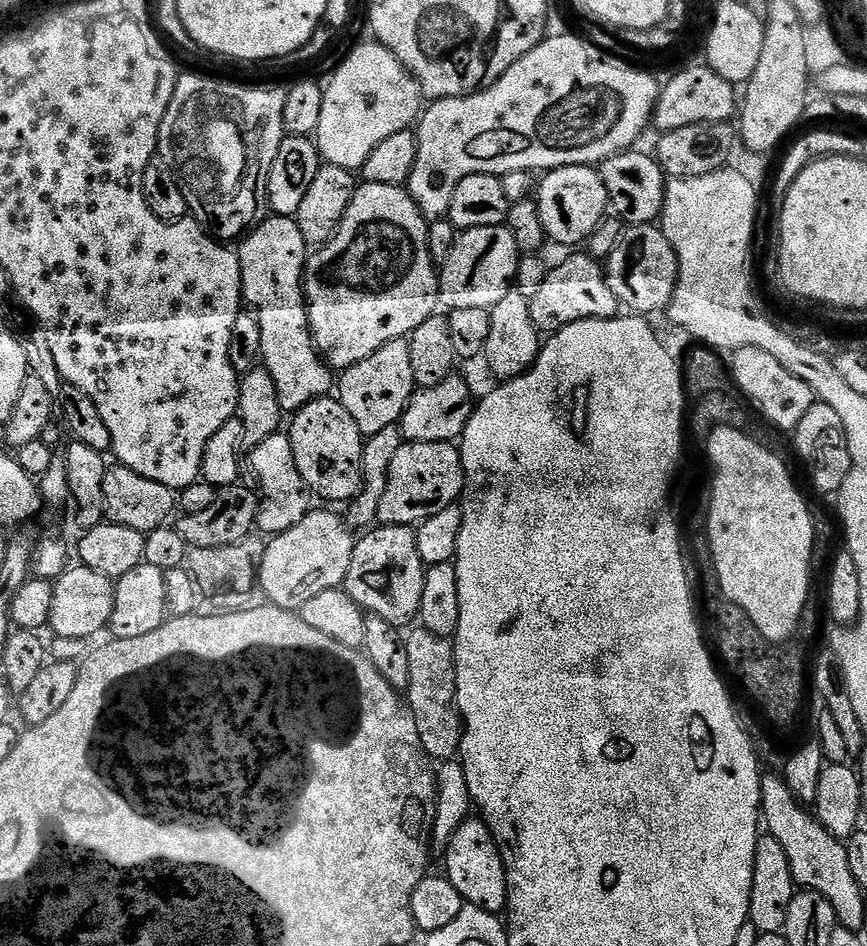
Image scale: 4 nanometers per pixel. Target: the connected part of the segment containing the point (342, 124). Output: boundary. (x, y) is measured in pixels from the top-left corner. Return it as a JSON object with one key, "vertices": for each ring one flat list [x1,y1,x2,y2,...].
{"vertices":[[378,42,372,44,360,44,344,61,340,64,340,69,332,76,332,81,326,84,324,88,324,101,322,102,322,118,318,118,318,130,314,133,314,143,316,149,320,152,320,159,325,164,333,164,334,166,342,166,343,168,351,168,353,170,363,169,366,158,370,158,370,154,374,154,376,149,382,142,386,142,386,138,390,138,390,134,398,134,399,132,409,131,417,123,418,117,422,112,422,93,419,84,413,80,412,75,403,68,398,62,398,58,394,58,394,54,386,46,382,46]]}

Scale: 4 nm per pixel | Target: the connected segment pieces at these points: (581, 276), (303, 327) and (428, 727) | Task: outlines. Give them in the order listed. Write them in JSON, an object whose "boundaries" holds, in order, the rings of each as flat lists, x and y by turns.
{"boundaries":[[[587,254,572,256,549,271,538,294,530,297,534,326,541,334,551,334,579,320,608,320,617,315,618,301,601,261]],[[269,215,261,219,239,241,242,300,255,311,262,330,260,359,278,390,281,413,295,414,310,402,329,395,334,388,334,372,316,351,308,325,308,306,304,303,304,265,310,245,302,238,295,219]],[[422,626,407,633,404,641,406,658,410,658,410,682,406,689,406,703,418,722,424,753,432,762,452,762,460,755,464,729,460,709,456,707,456,650,446,636,430,634]]]}

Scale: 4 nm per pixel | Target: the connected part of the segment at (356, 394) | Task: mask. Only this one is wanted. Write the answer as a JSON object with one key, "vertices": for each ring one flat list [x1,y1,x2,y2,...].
{"vertices":[[408,340,386,342,386,346,382,346,382,350,374,350,374,354,370,354,370,358,362,358,362,362,343,369,338,376,338,392,339,388,340,404,346,410,346,414,350,414,350,418,354,418,354,426,358,426,358,430,364,437,378,434,381,430,386,430,386,426,399,425,413,392,417,391,414,382,414,365,410,363]]}

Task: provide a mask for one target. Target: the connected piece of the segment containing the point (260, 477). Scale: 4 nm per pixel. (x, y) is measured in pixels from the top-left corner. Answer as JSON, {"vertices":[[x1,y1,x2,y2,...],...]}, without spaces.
{"vertices":[[272,430,265,440,256,444,252,452,252,472,260,483,258,496,260,512,256,515,256,528,271,538,298,526,302,518,306,518,314,508,314,497,308,491,302,474,298,474,298,462,294,462,294,446,290,446,290,438,283,431]]}

